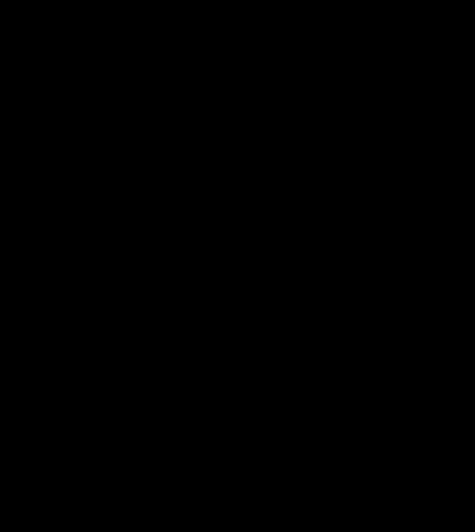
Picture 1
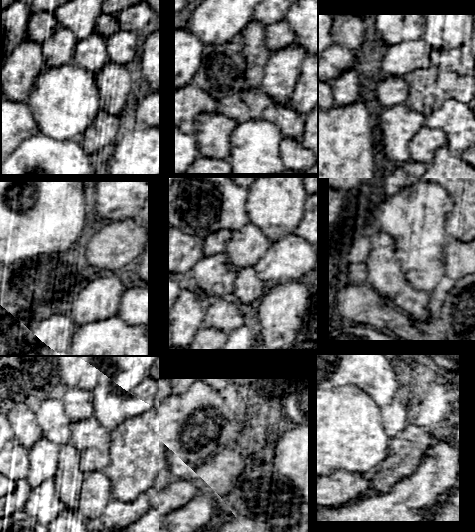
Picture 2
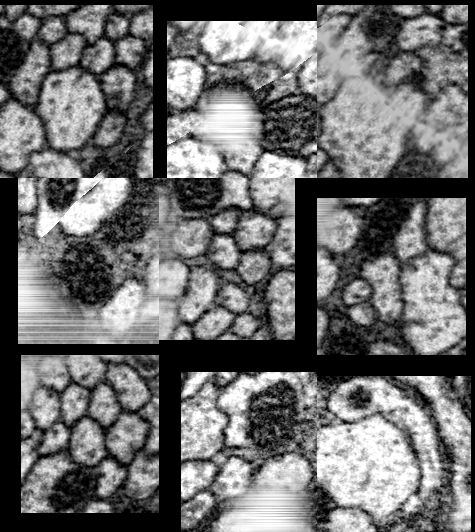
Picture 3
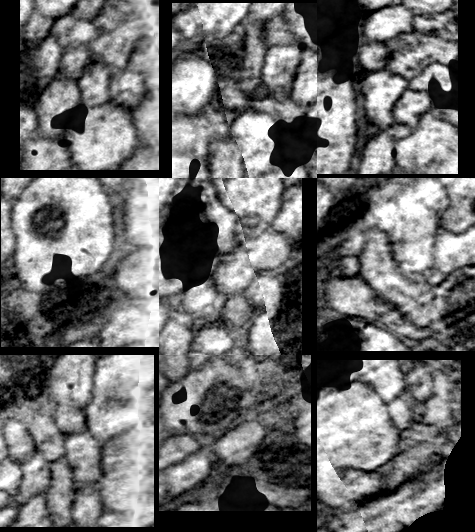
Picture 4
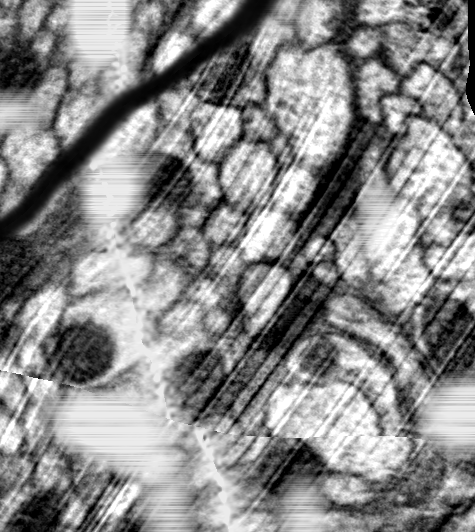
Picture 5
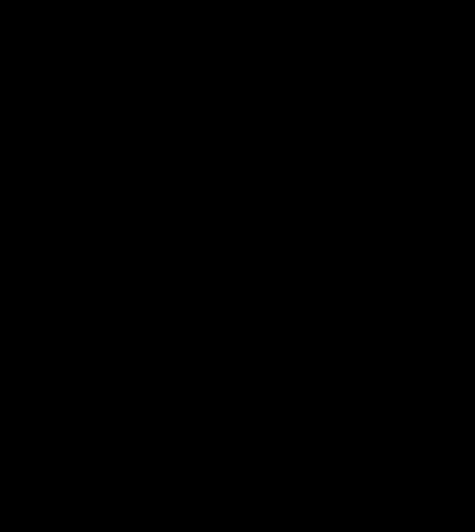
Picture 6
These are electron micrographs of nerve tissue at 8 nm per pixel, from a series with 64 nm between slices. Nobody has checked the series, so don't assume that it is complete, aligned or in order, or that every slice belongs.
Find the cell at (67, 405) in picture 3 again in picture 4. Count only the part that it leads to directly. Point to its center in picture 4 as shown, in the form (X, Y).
(37, 479)

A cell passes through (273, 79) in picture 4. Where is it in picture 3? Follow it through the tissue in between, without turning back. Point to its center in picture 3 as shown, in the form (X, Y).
(316, 70)

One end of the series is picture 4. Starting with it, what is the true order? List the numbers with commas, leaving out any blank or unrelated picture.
4, 2, 5, 3

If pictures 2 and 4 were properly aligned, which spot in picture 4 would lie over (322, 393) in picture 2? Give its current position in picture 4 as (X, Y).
(328, 392)

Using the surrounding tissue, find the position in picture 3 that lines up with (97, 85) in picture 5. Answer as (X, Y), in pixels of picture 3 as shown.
(75, 73)

